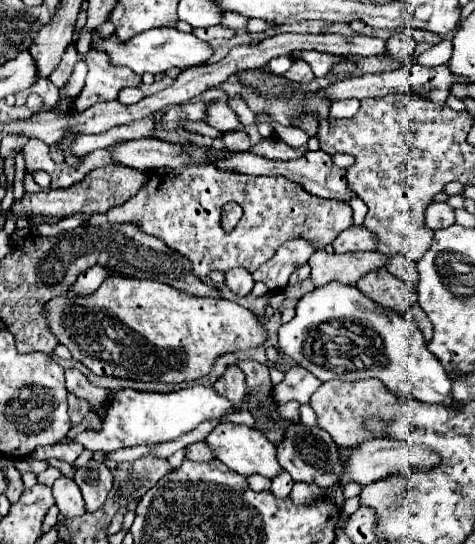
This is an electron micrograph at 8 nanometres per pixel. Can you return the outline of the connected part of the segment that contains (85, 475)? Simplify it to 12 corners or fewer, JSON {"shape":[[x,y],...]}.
{"shape":[[101,461],[75,471],[89,513],[99,511],[113,487]]}

